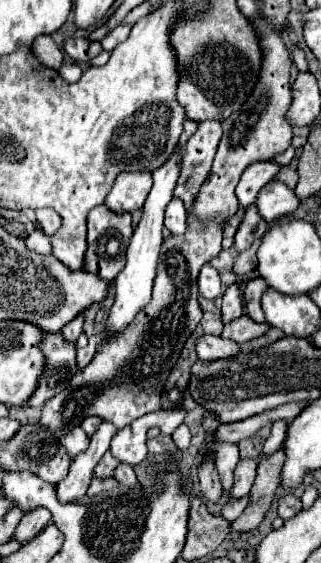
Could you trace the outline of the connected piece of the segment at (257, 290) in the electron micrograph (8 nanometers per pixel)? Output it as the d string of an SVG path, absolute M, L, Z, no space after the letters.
M250 278L244 284L244 310L246 310L246 316L250 316L254 322L266 322L264 312L260 308L260 298L266 288L268 284L262 278Z

